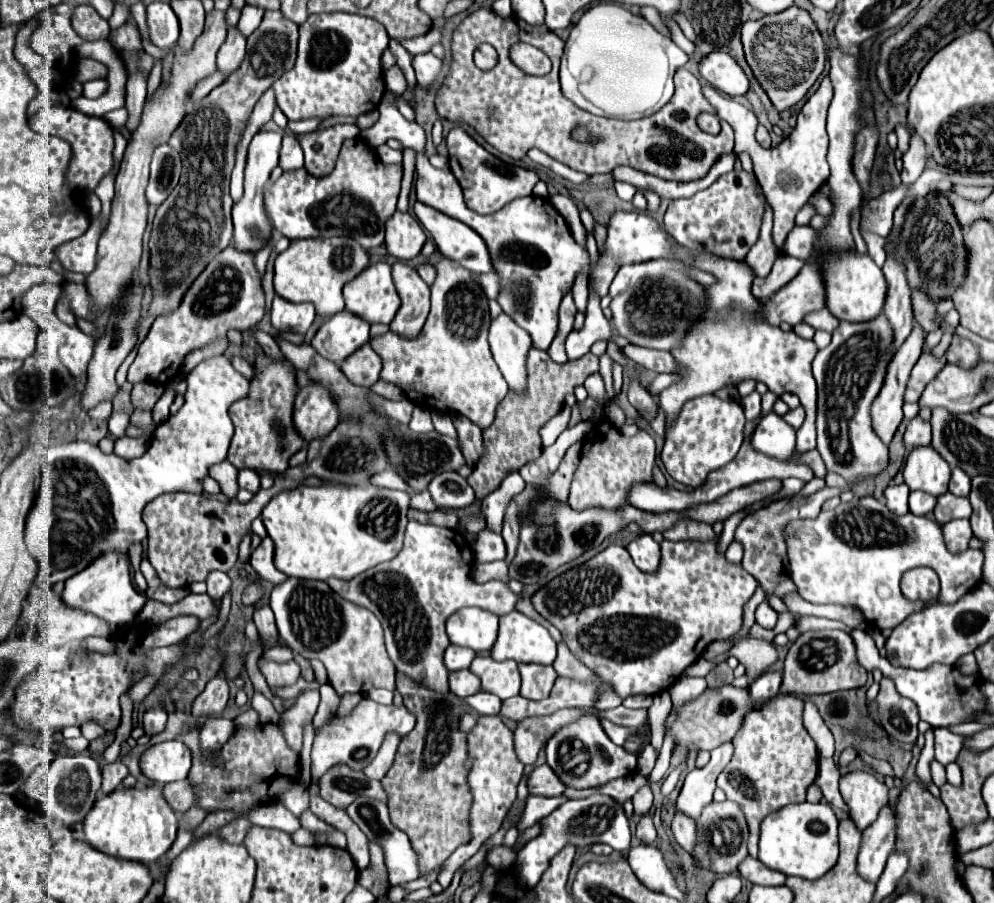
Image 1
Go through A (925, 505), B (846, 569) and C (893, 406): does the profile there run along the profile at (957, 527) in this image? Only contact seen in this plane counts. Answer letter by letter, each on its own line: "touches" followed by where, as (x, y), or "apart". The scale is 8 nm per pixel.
A: apart
B: touches (947, 545)
C: apart

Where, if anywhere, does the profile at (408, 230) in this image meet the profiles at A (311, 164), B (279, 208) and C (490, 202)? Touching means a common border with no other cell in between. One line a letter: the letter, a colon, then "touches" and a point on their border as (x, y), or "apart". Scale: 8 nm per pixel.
A: apart
B: touches (384, 226)
C: apart

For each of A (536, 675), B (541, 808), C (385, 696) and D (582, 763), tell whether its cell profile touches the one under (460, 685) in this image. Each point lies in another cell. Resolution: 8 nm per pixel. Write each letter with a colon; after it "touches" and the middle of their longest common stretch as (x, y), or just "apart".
A: apart
B: apart
C: apart
D: apart

